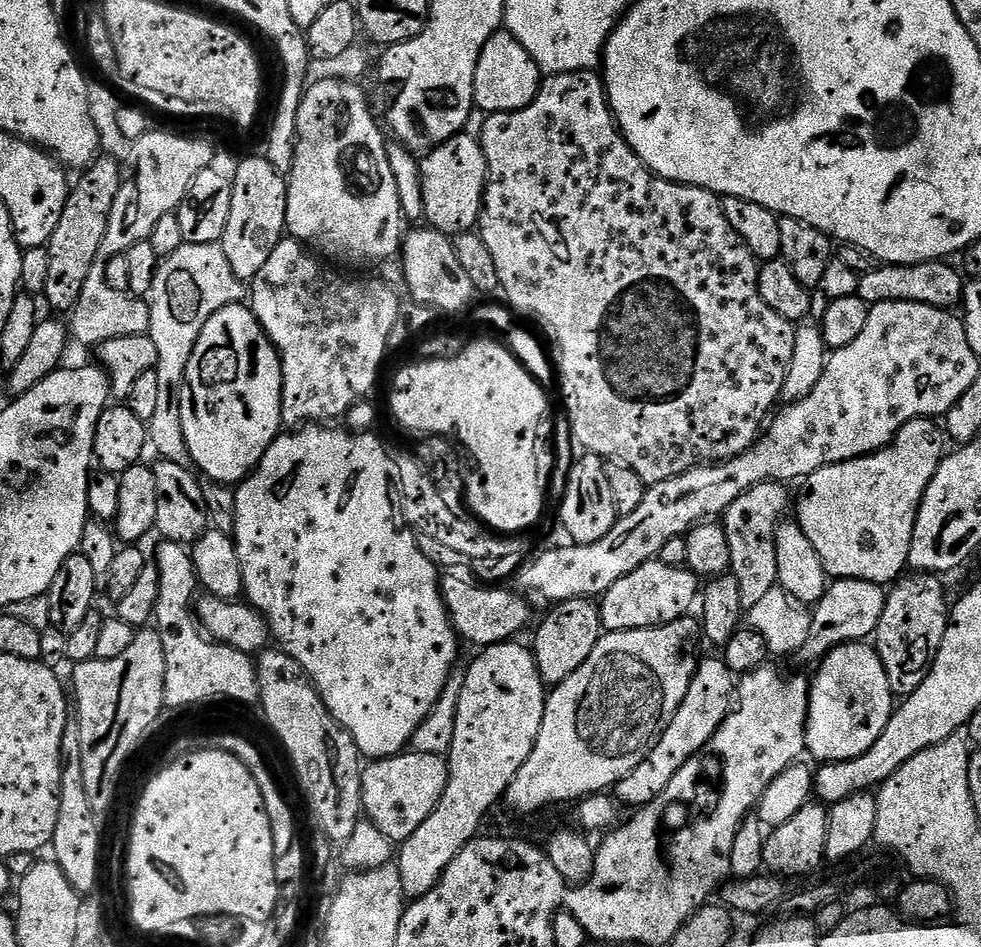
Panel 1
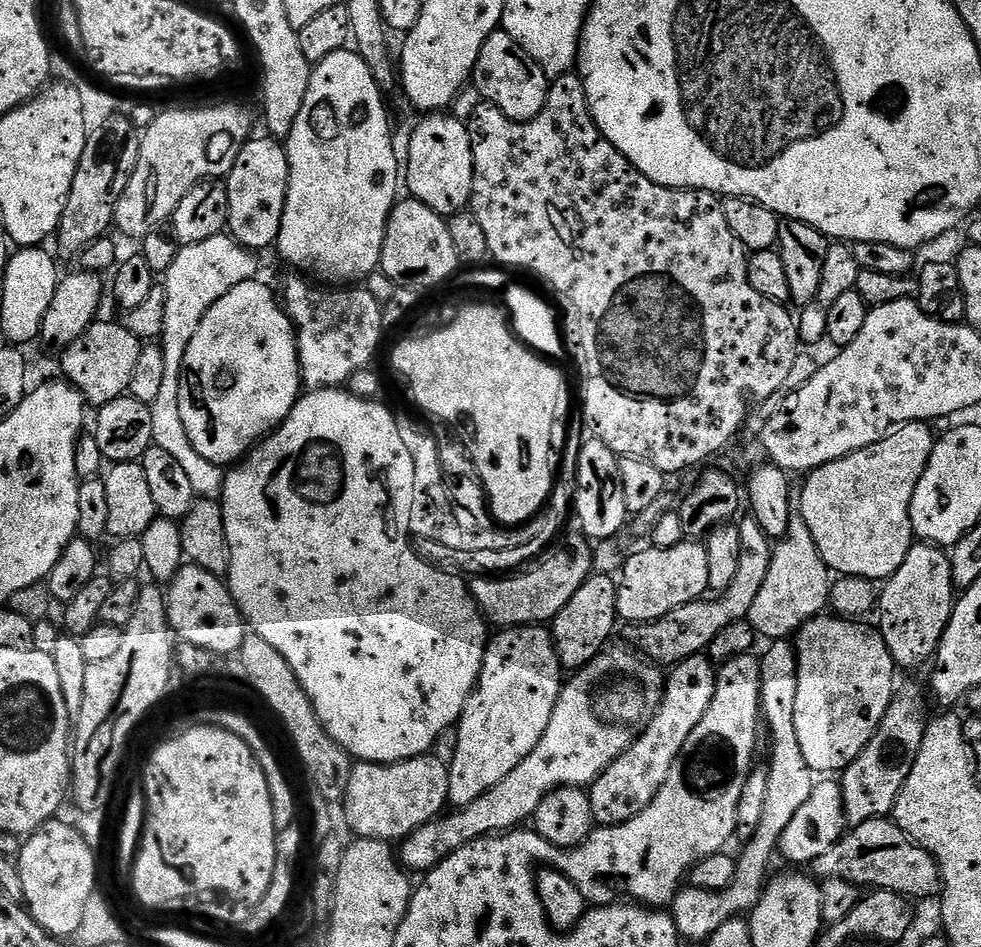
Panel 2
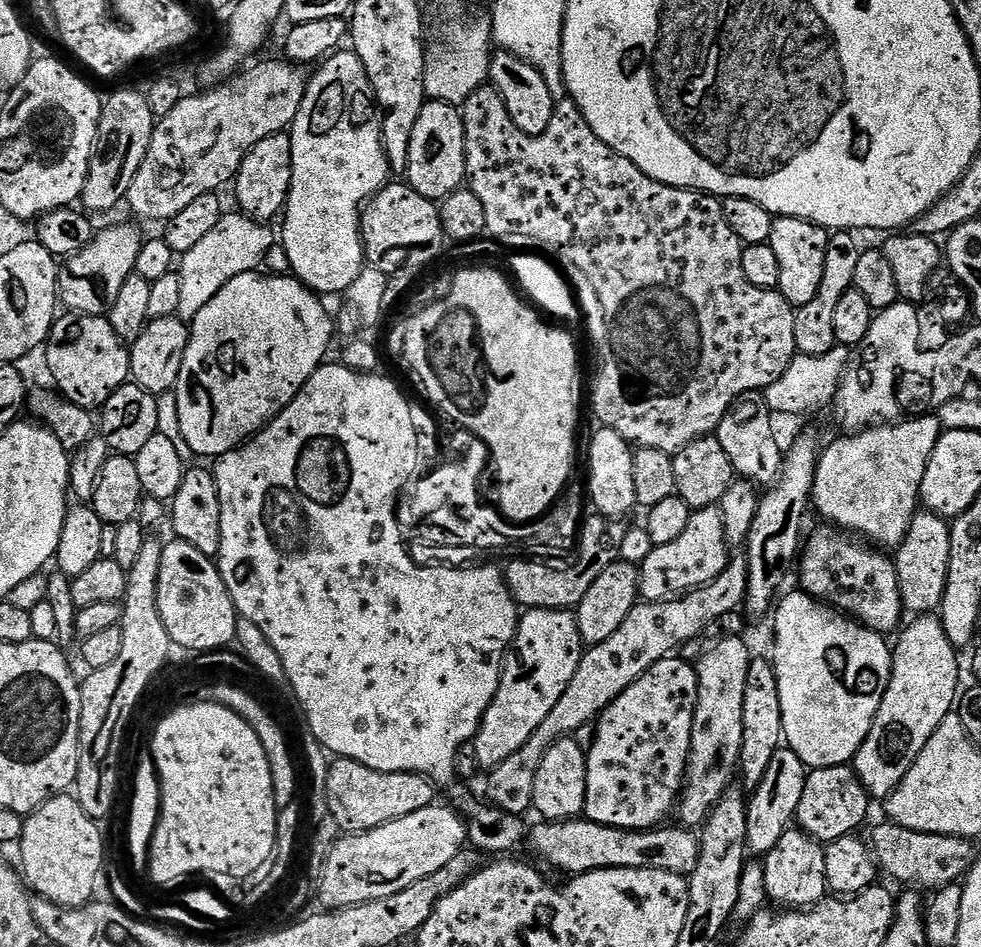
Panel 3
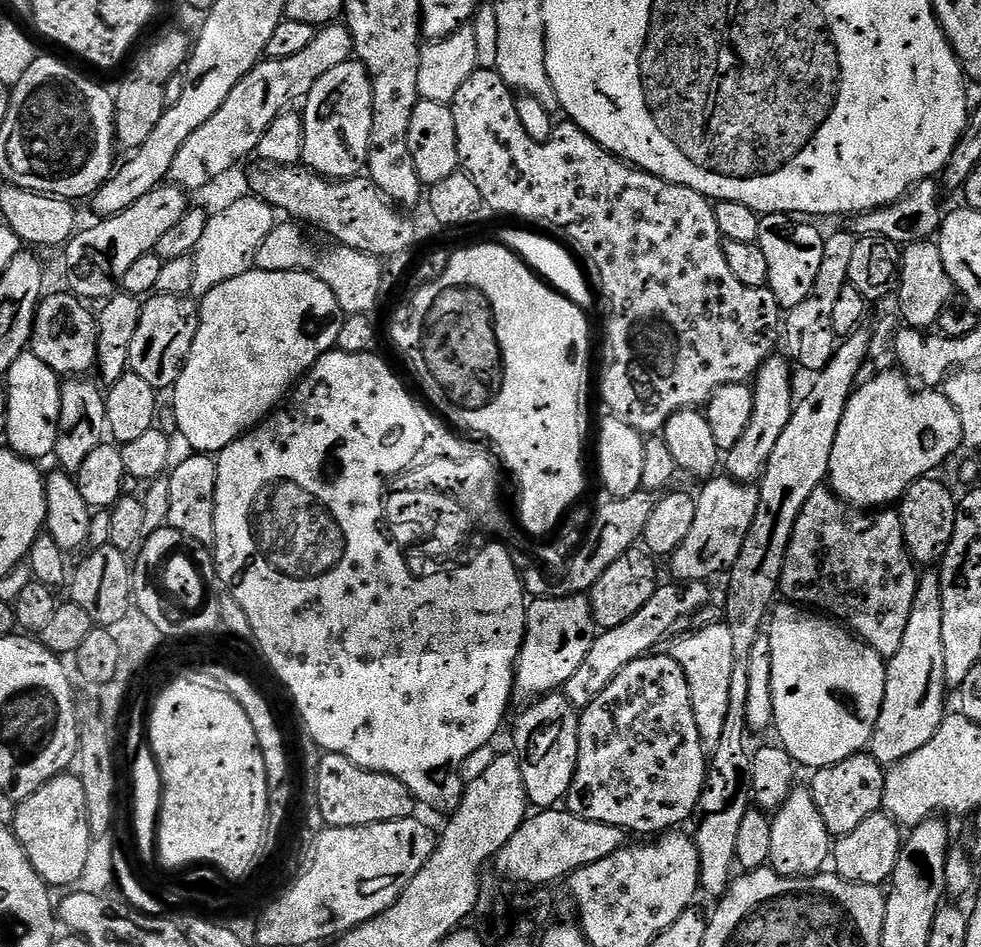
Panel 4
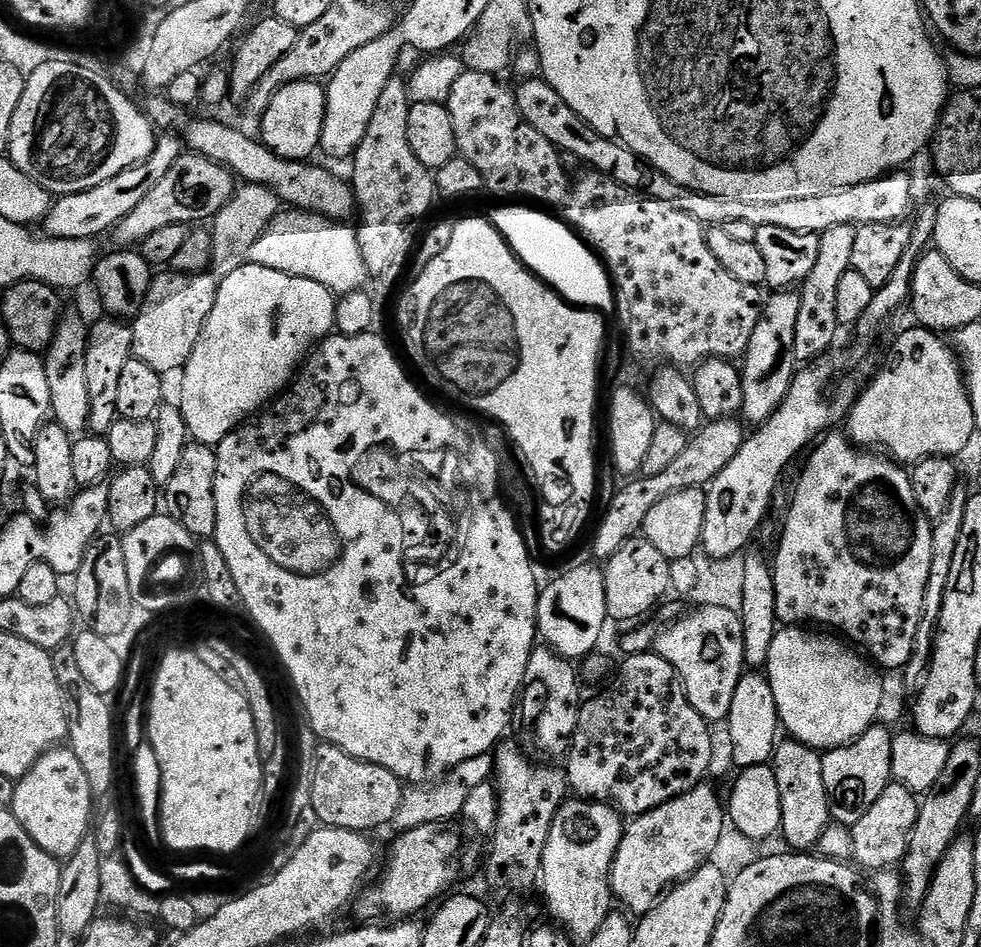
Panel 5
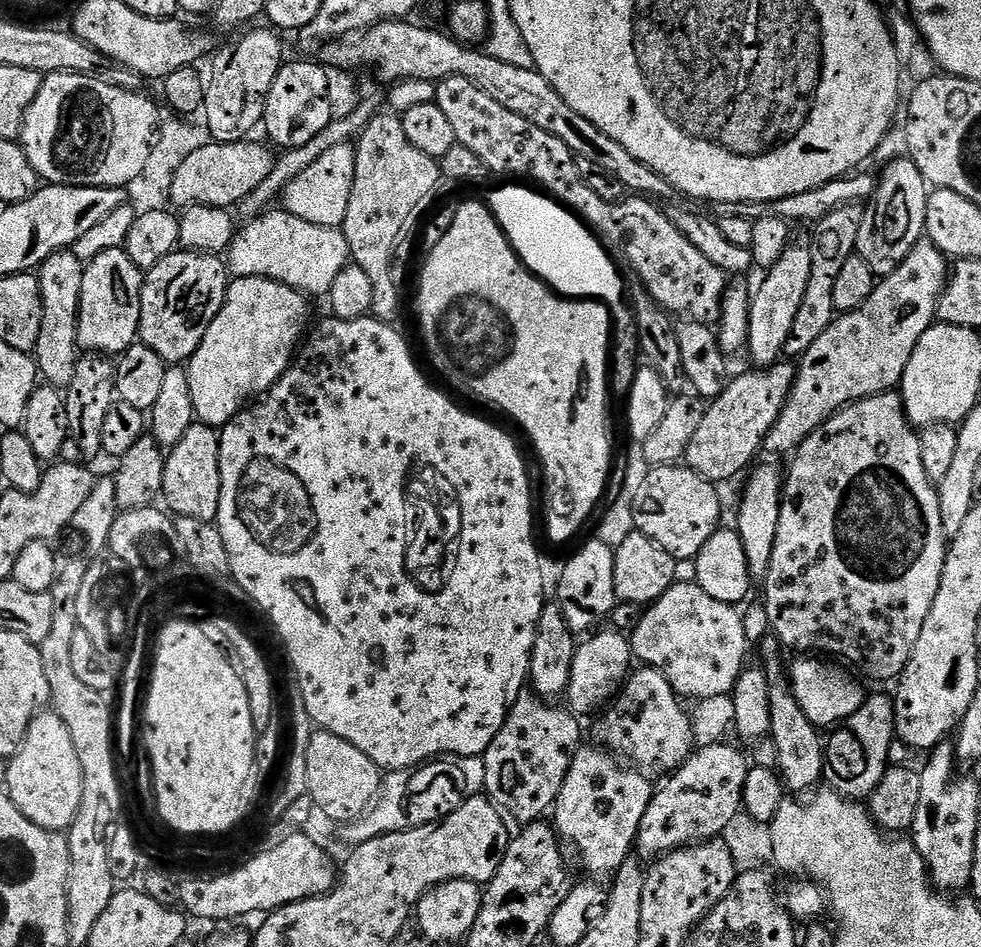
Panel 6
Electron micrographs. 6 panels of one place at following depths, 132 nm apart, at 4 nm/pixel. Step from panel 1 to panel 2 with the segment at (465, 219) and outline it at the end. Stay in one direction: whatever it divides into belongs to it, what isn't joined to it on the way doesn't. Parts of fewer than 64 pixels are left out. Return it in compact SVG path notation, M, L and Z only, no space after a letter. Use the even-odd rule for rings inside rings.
M428 114L424 120L412 132L412 137L408 140L408 160L406 156L406 188L410 191L411 199L422 202L430 206L445 218L456 216L465 211L472 202L472 183L474 182L474 158L472 157L472 147L470 146L470 134L467 123L456 119L452 114Z

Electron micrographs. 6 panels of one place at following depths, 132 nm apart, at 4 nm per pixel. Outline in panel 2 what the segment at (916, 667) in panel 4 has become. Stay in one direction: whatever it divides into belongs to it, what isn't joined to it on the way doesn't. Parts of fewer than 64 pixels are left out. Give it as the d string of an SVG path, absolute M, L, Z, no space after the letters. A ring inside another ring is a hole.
M918 685L902 688L893 695L890 706L870 742L842 773L839 786L849 825L891 817L896 810L898 794L906 778L910 778L910 770L914 770L914 758L918 758L918 750L928 730L930 715L928 716L928 704L924 701L924 692Z

